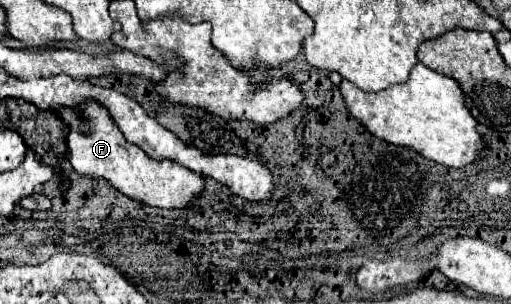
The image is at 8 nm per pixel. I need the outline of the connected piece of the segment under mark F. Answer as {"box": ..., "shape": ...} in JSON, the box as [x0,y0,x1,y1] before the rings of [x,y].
{"box":[55,99,203,209],"shape":[[[87,99],[79,107],[59,107],[55,113],[69,129],[67,155],[79,175],[103,177],[123,195],[163,209],[187,207],[191,199],[203,191],[203,177],[195,171],[169,159],[157,161],[149,157],[141,147],[125,141],[119,127],[109,117],[109,111],[95,99]]]}

